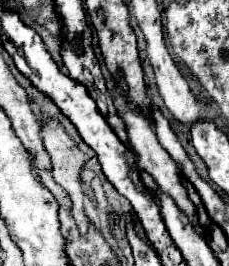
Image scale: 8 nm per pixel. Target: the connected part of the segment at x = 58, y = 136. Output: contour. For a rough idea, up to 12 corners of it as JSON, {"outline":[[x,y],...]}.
{"outline":[[42,118],[52,176],[72,200],[80,234],[90,228],[80,174],[88,156],[66,128]]}

